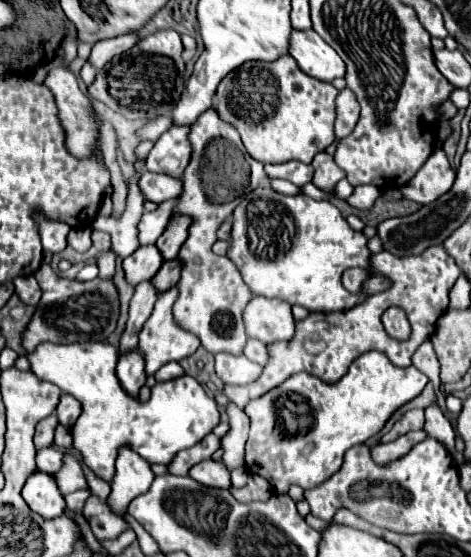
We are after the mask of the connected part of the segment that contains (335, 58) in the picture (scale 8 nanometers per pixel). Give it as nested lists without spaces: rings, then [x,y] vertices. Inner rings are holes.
[[[293,30],[289,54],[307,76],[321,82],[333,82],[345,76],[343,58],[315,30]]]

